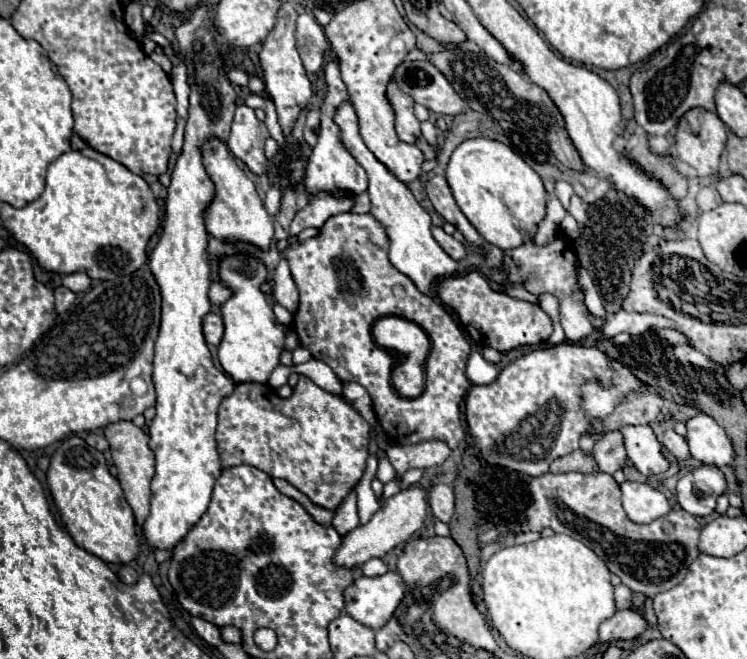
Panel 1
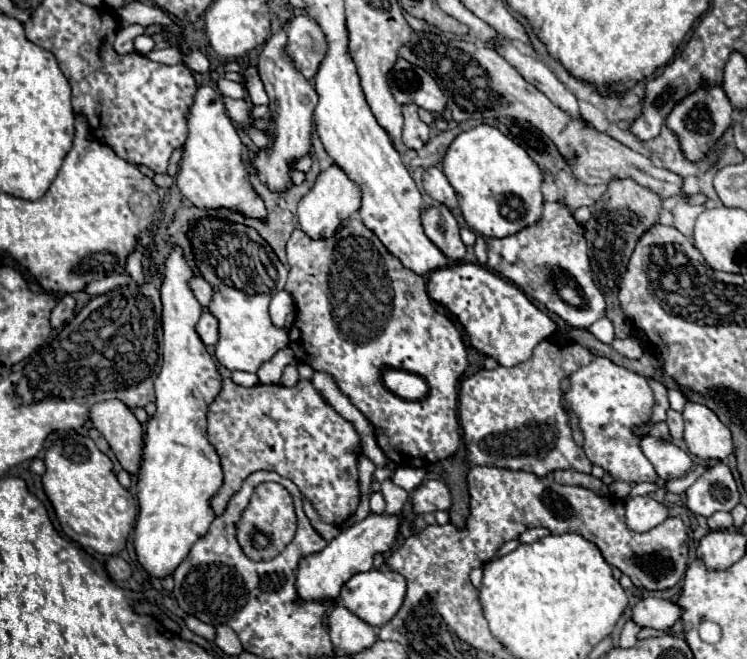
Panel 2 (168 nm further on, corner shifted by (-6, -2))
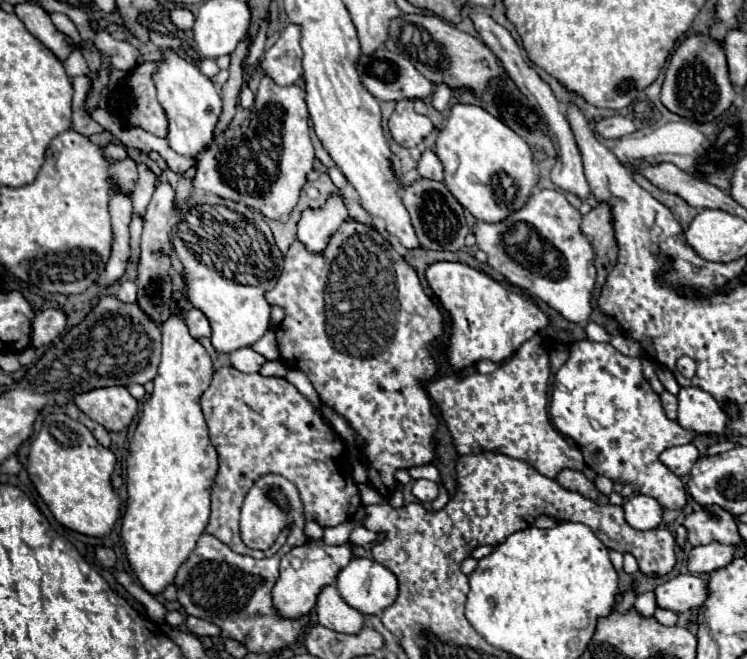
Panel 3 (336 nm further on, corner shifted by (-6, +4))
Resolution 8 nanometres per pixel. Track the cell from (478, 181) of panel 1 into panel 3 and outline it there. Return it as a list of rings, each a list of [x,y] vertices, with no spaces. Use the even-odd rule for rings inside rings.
[[[475,105],[451,107],[451,115],[447,117],[447,123],[437,137],[435,155],[439,157],[445,169],[445,181],[443,181],[445,187],[477,221],[485,221],[485,223],[499,223],[507,219],[513,211],[519,211],[527,203],[539,179],[533,167],[533,153],[527,147],[527,143],[505,123],[501,123],[491,113]]]

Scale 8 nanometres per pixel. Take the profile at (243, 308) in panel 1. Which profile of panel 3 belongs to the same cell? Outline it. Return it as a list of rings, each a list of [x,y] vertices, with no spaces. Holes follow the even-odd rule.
[[[193,195],[177,213],[177,221],[173,225],[173,245],[187,275],[185,297],[193,307],[207,315],[213,329],[213,347],[219,353],[233,353],[259,341],[269,331],[271,315],[271,305],[267,303],[265,293],[277,285],[283,269],[283,253],[277,249],[273,233],[263,217],[231,199],[217,195]]]

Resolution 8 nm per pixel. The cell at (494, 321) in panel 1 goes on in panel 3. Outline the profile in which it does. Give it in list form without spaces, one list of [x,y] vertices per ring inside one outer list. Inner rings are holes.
[[[449,261],[433,263],[429,265],[425,277],[429,287],[439,297],[441,305],[449,311],[453,321],[449,363],[455,369],[463,369],[481,359],[501,363],[507,357],[511,357],[537,331],[549,325],[549,317],[535,303],[505,289],[489,275],[465,263],[449,263]]]

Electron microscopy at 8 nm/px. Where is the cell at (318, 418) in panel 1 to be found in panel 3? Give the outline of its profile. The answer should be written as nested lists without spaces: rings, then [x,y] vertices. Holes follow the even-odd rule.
[[[221,367],[213,373],[213,381],[201,397],[201,407],[205,413],[205,421],[209,425],[211,443],[219,453],[219,473],[215,477],[215,485],[211,493],[211,517],[209,517],[207,533],[219,537],[235,553],[263,559],[275,555],[283,545],[283,541],[279,539],[271,549],[257,553],[257,551],[247,551],[245,543],[239,537],[241,499],[245,497],[247,489],[251,489],[253,481],[265,473],[279,473],[287,477],[291,483],[295,483],[295,487],[301,493],[307,519],[317,521],[321,527],[335,527],[355,517],[355,513],[361,507],[361,495],[351,475],[351,467],[347,463],[345,441],[337,431],[333,431],[333,427],[321,415],[321,411],[317,411],[313,403],[307,397],[303,397],[297,391],[297,387],[291,385],[287,379],[261,377],[259,373],[245,375],[233,367]]]

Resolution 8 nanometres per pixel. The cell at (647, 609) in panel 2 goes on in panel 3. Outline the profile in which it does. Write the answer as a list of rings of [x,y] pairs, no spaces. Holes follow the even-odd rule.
[[[677,575],[661,583],[655,591],[657,607],[669,609],[677,615],[699,607],[707,597],[707,583],[695,575]]]

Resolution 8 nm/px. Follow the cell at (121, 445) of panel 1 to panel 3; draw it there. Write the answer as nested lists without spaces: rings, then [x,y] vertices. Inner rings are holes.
[[[123,387],[93,389],[75,397],[75,405],[107,431],[123,431],[137,417],[137,401]]]

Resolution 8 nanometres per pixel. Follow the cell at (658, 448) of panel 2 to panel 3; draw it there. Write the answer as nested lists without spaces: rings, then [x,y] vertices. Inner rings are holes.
[[[693,443],[687,445],[677,445],[677,447],[669,447],[659,455],[659,461],[669,467],[677,477],[683,477],[691,471],[693,463],[699,459],[699,451]]]

